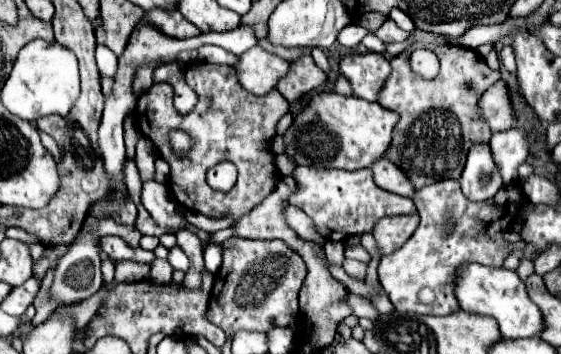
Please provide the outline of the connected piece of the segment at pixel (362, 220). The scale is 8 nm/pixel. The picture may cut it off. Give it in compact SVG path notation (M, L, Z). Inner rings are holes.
M296 167L292 173L296 181L296 191L288 197L290 205L300 207L316 225L318 233L330 241L344 241L356 233L370 233L374 223L386 215L416 215L412 199L400 197L380 189L372 181L372 171L340 171L340 169L312 169Z

